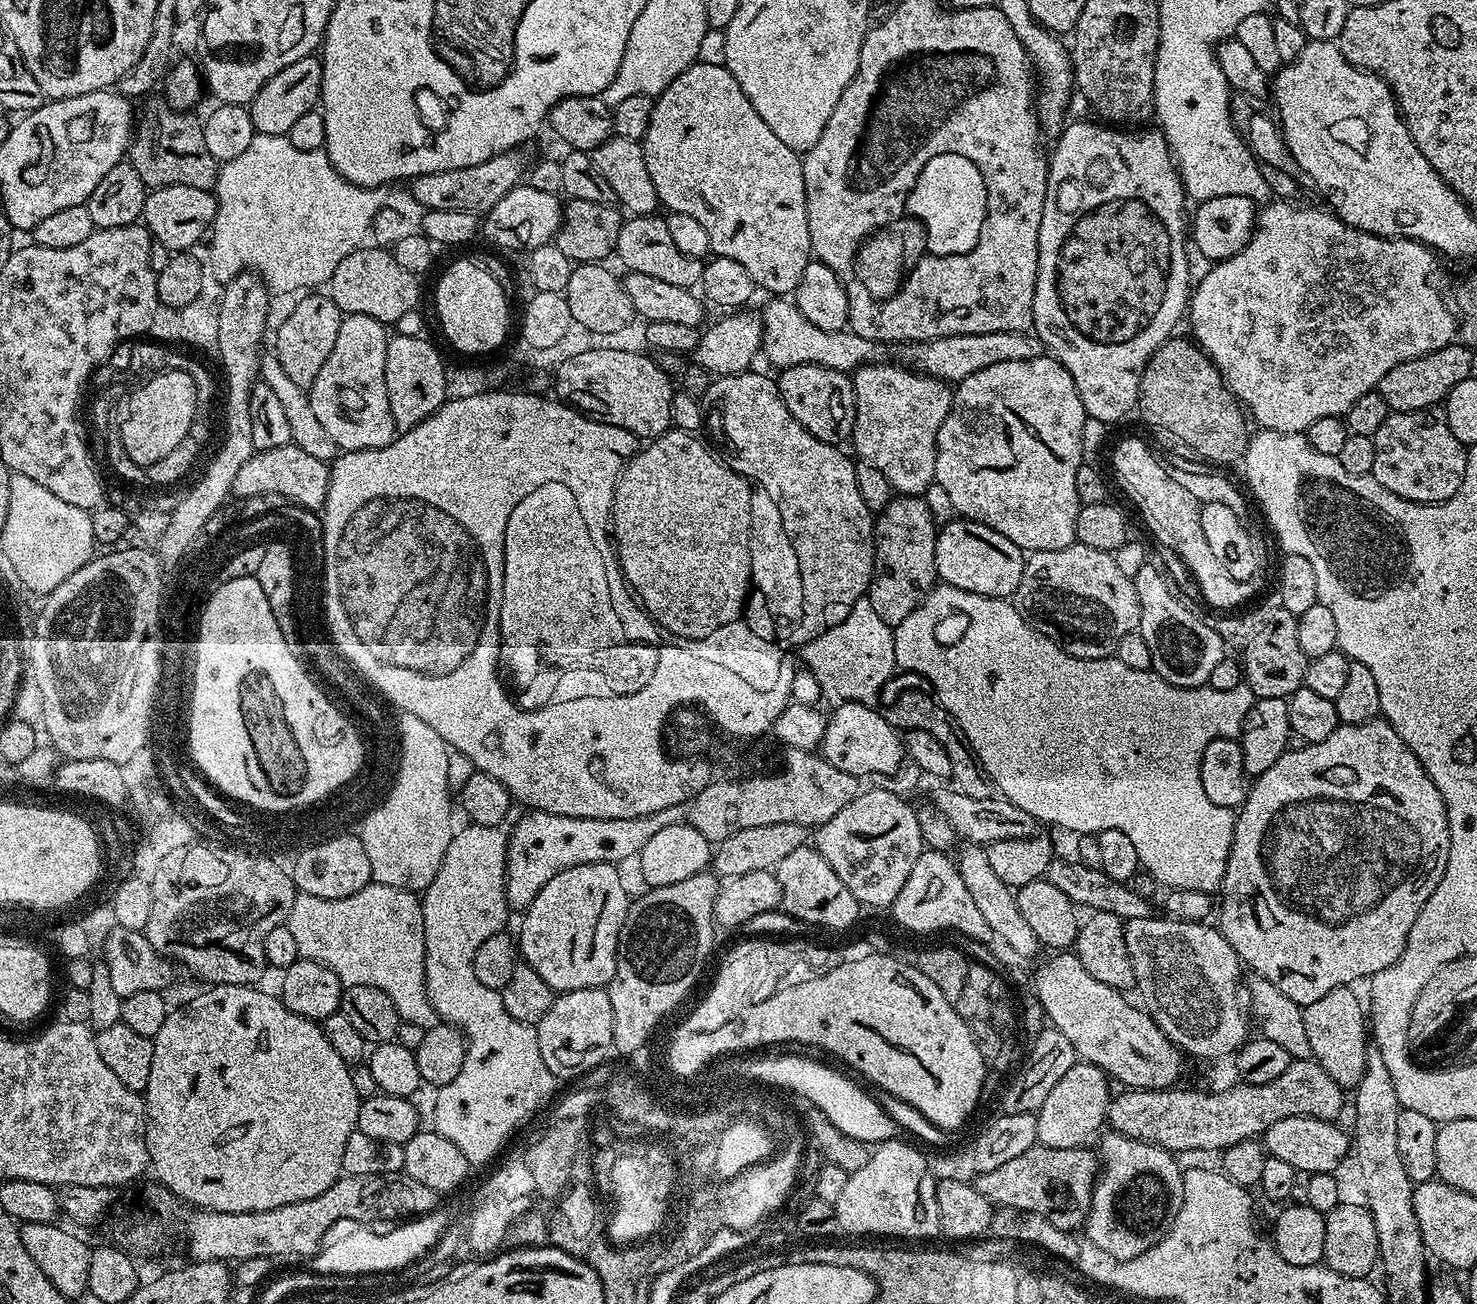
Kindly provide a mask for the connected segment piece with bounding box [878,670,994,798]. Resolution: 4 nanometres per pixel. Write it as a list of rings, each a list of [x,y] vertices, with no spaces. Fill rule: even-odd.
[[[897,671],[892,679],[884,683],[884,689],[880,692],[878,708],[882,718],[886,718],[886,722],[890,722],[893,728],[926,730],[926,734],[934,734],[934,738],[938,738],[938,742],[942,742],[946,754],[950,754],[951,783],[959,792],[967,794],[969,798],[986,798],[993,795],[992,781],[985,776],[980,761],[976,759],[976,755],[969,748],[963,730],[958,727],[951,714],[936,699],[928,679],[919,676],[916,672]]]

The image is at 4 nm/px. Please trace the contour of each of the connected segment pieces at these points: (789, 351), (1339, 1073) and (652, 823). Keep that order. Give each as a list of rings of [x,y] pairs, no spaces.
[[[772,298],[762,311],[764,325],[764,343],[762,345],[763,359],[768,359],[776,367],[783,370],[799,364],[817,364],[826,366],[830,370],[855,373],[863,364],[873,363],[877,359],[877,341],[867,340],[850,330],[843,332],[827,332],[814,326],[802,310],[798,310],[795,303],[788,298]]]
[[[1351,987],[1335,988],[1330,990],[1330,994],[1322,994],[1318,1002],[1310,1002],[1303,1005],[1306,1035],[1310,1040],[1310,1050],[1312,1051],[1311,1059],[1338,1082],[1338,1086],[1345,1090],[1355,1090],[1358,1082],[1362,1082],[1362,1074],[1366,1072],[1366,1058],[1370,1051],[1370,1028],[1366,1023],[1366,1008],[1358,997],[1352,993]]]
[[[685,805],[666,806],[666,810],[658,810],[658,814],[646,814],[642,818],[566,818],[562,814],[546,814],[529,811],[516,825],[511,825],[508,833],[508,853],[506,854],[506,898],[509,909],[526,910],[534,898],[538,898],[538,890],[554,878],[554,874],[562,874],[562,870],[570,870],[583,864],[623,865],[623,860],[639,857],[642,846],[658,834],[658,830],[666,830],[666,826],[679,824],[685,819]]]

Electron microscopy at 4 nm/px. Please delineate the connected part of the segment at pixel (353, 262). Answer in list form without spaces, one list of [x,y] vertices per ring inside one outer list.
[[[361,246],[354,249],[334,270],[330,281],[330,295],[333,302],[344,314],[366,314],[385,326],[395,325],[402,314],[417,310],[420,300],[418,276],[405,267],[398,266],[393,253],[386,247],[368,248]]]

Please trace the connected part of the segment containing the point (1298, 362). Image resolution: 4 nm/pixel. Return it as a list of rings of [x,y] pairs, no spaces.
[[[1284,198],[1272,203],[1276,204],[1259,209],[1256,231],[1252,233],[1248,245],[1228,260],[1213,263],[1208,275],[1195,285],[1186,316],[1189,321],[1192,319],[1191,335],[1195,343],[1212,358],[1216,369],[1222,374],[1229,390],[1246,409],[1247,415],[1255,423],[1257,420],[1261,429],[1272,428],[1275,432],[1304,434],[1310,426],[1314,426],[1314,422],[1318,422],[1318,418],[1347,417],[1350,406],[1354,406],[1354,402],[1358,402],[1362,394],[1377,391],[1382,378],[1386,378],[1386,374],[1390,374],[1394,366],[1430,354],[1434,350],[1442,350],[1447,344],[1453,343],[1458,336],[1458,317],[1446,303],[1445,293],[1444,296],[1440,293],[1440,264],[1436,261],[1438,256],[1427,244],[1421,244],[1419,240],[1385,238],[1375,236],[1372,232],[1363,232],[1342,222],[1335,212],[1323,207],[1299,208],[1292,204],[1296,202],[1289,202]]]

